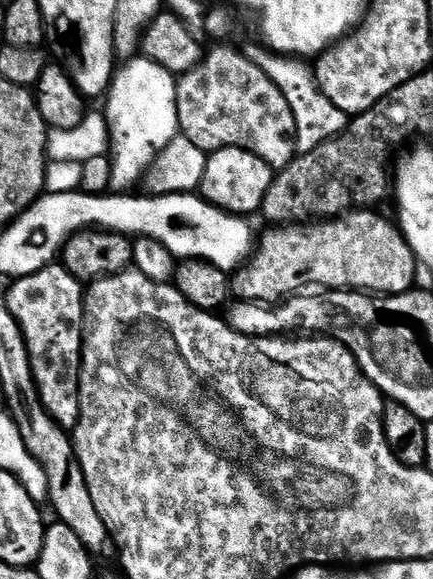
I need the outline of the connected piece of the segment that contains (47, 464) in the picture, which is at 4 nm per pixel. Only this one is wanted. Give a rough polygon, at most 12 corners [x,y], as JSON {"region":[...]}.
{"region":[[19,429],[47,501],[88,553],[109,545],[68,430]]}

